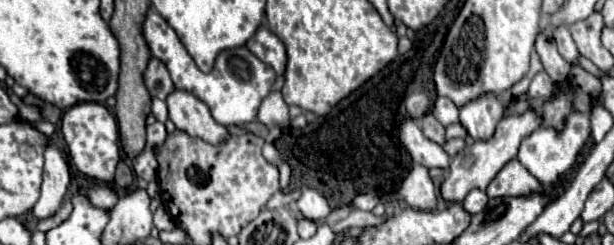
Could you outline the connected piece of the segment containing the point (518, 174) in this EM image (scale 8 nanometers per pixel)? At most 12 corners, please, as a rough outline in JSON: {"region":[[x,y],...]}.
{"region":[[517,159],[487,187],[489,197],[521,197],[541,183]]}

